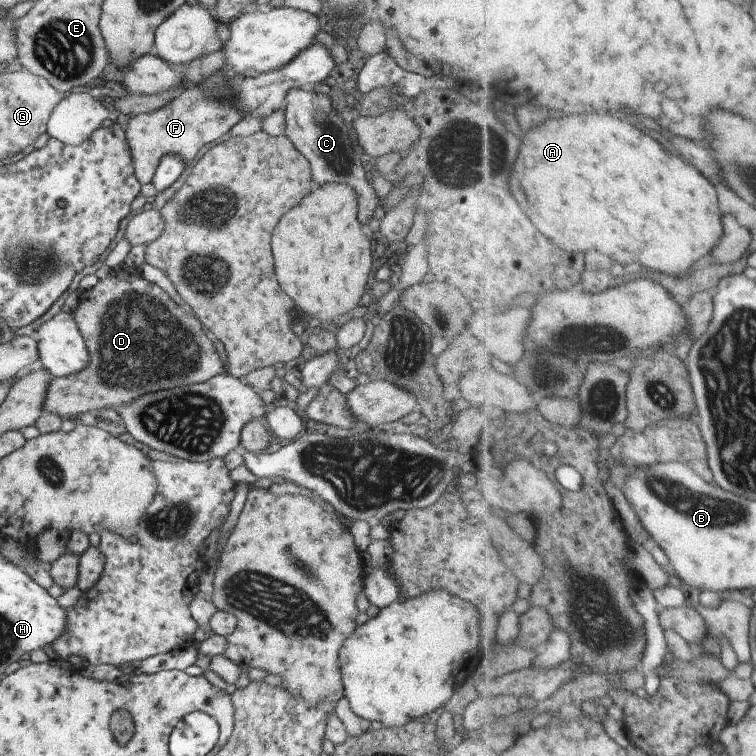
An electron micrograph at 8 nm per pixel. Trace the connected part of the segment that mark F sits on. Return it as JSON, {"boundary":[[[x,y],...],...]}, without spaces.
{"boundary":[[[183,89],[168,104],[159,109],[121,120],[124,135],[130,150],[134,177],[139,184],[147,184],[152,179],[158,160],[167,153],[175,153],[184,164],[189,162],[197,150],[209,142],[215,142],[243,118],[235,107],[221,101],[218,91]]]}

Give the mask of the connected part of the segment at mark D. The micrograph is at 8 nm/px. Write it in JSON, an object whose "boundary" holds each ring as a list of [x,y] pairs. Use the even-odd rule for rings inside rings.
{"boundary":[[[135,266],[126,267],[117,274],[111,272],[90,289],[80,292],[77,307],[71,314],[88,352],[88,365],[72,375],[51,380],[42,412],[55,413],[65,419],[89,410],[120,408],[141,395],[202,383],[222,373],[222,363],[213,342],[201,330],[197,318],[183,312],[161,288],[140,278]]]}

